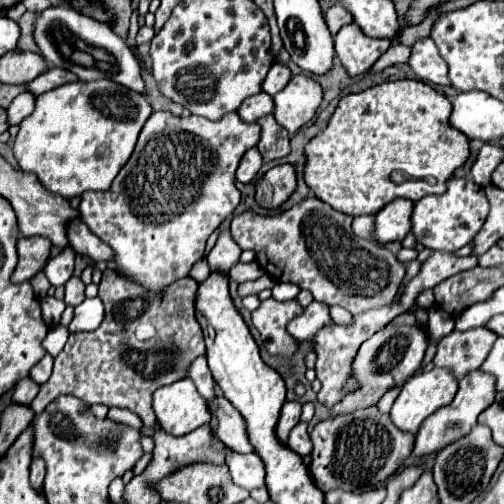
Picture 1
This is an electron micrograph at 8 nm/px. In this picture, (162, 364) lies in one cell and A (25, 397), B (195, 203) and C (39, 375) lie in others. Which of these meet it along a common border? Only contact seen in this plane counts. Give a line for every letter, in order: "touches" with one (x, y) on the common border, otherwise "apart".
A: touches (35, 396)
B: touches (149, 288)
C: touches (51, 372)

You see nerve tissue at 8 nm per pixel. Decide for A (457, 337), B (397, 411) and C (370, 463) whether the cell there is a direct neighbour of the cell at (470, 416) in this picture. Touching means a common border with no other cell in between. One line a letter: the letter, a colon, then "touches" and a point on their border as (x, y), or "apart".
A: touches (468, 372)
B: touches (440, 407)
C: touches (413, 444)

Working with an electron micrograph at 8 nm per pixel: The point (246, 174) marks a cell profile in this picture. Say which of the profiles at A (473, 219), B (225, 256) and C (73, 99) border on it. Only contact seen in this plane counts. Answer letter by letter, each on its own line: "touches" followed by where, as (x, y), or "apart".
A: apart
B: apart
C: apart

